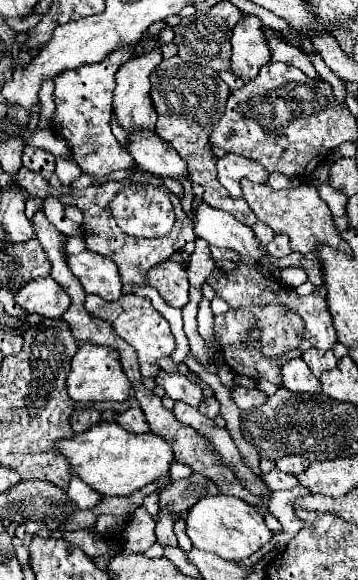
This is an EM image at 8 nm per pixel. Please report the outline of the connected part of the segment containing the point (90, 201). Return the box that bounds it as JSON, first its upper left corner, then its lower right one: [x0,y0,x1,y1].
[17,166,195,295]

